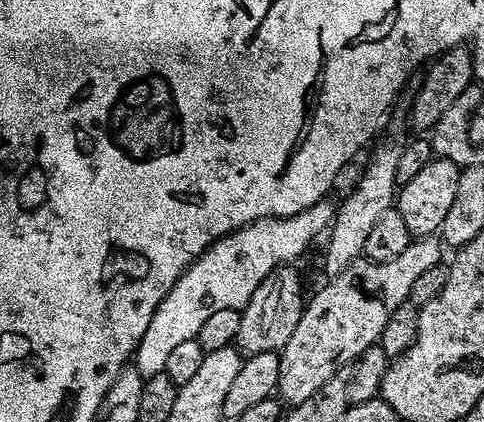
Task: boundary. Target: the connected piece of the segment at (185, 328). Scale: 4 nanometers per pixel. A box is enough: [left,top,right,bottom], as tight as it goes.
[134,201,333,377]

